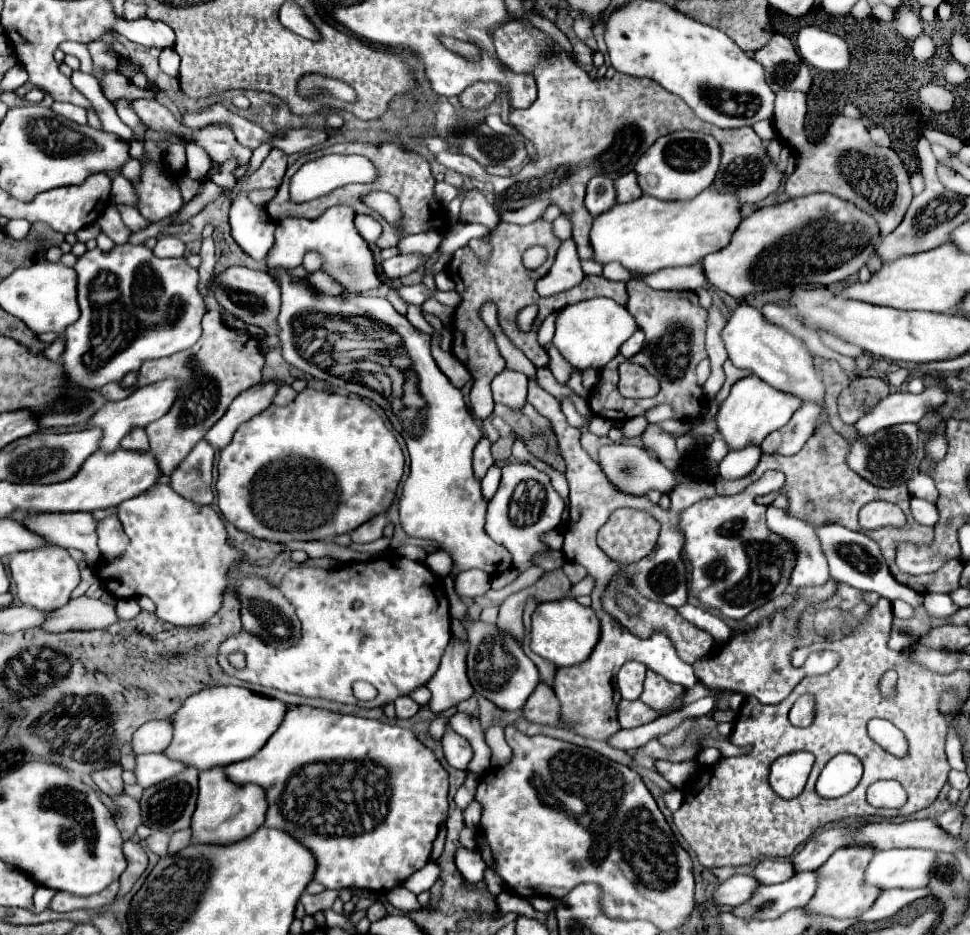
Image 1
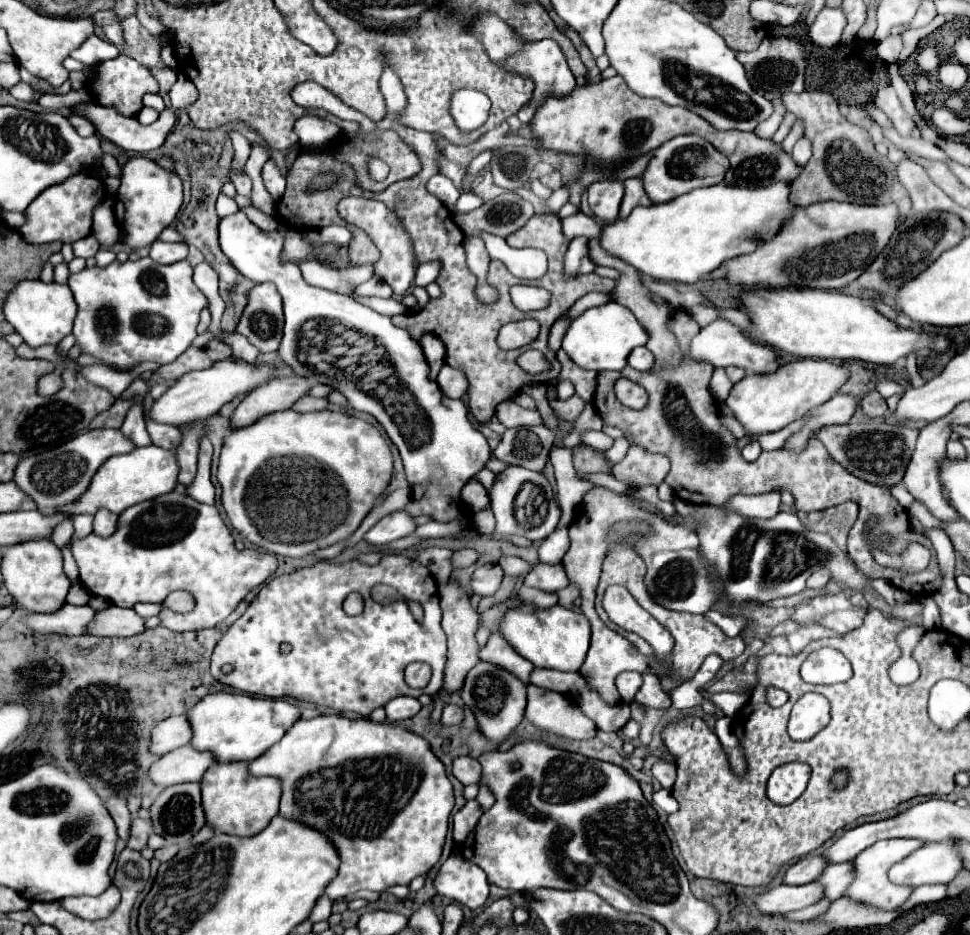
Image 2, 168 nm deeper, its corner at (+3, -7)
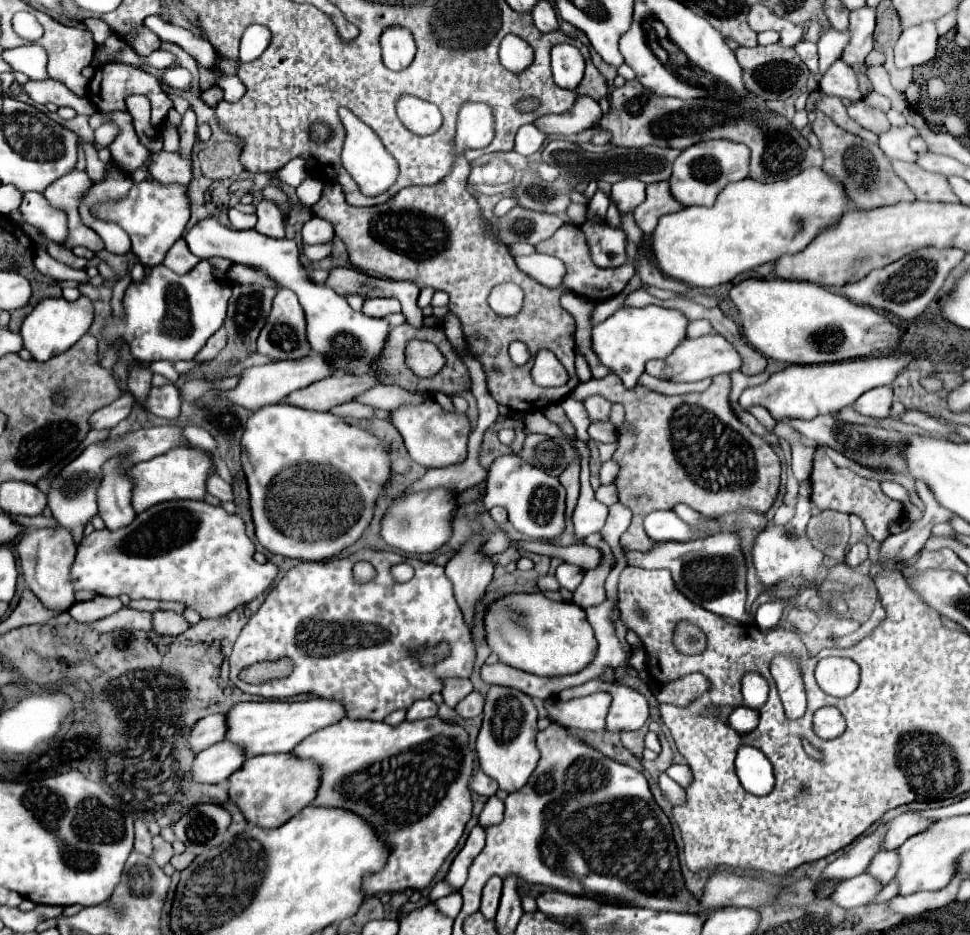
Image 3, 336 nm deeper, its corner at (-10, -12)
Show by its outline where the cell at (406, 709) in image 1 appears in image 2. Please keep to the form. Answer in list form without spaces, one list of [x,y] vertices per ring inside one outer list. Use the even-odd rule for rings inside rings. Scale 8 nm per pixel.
[[[411,696],[393,698],[385,706],[385,712],[387,712],[387,720],[389,722],[401,722],[401,720],[413,718],[419,710],[421,710],[421,702],[417,698],[411,698]]]

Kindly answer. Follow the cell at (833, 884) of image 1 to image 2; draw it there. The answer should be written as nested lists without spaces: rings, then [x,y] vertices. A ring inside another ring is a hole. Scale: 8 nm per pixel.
[[[897,838],[897,840],[879,840],[875,842],[871,848],[863,850],[853,862],[855,862],[855,872],[857,872],[857,878],[855,882],[849,886],[849,890],[845,892],[845,896],[849,898],[855,898],[857,902],[863,902],[863,904],[869,904],[869,906],[877,906],[877,908],[885,908],[885,910],[891,910],[891,908],[897,908],[901,906],[913,892],[911,886],[897,886],[893,884],[889,878],[887,878],[887,872],[889,872],[889,866],[893,866],[895,862],[903,860],[905,856],[909,856],[913,850],[919,850],[923,846],[921,840],[913,840],[913,838]]]

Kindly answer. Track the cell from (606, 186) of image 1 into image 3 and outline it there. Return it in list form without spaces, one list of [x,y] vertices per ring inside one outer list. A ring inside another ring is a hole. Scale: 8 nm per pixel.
[[[624,179],[612,185],[610,191],[610,199],[616,203],[618,211],[624,213],[632,213],[642,201],[644,201],[644,183],[638,179]]]

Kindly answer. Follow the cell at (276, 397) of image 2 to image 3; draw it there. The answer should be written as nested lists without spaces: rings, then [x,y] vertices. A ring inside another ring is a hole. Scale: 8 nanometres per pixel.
[[[334,373],[326,379],[320,379],[304,389],[290,393],[286,399],[282,399],[282,403],[294,405],[300,409],[310,409],[310,411],[328,411],[334,405],[352,401],[356,395],[364,393],[376,383],[378,381],[370,375]]]

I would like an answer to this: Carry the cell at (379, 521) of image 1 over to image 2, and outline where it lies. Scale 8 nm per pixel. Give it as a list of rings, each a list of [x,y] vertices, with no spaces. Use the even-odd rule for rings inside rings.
[[[397,510],[393,514],[387,514],[385,518],[381,518],[367,534],[365,534],[365,540],[369,544],[375,544],[375,546],[383,546],[383,544],[389,544],[393,540],[399,540],[399,538],[405,538],[409,534],[415,532],[415,518],[405,512],[405,510]]]

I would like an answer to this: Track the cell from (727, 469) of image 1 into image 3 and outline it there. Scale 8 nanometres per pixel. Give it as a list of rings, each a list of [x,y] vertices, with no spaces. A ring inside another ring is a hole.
[[[752,407],[750,409],[750,413],[768,429],[768,431],[774,431],[774,427],[776,427],[776,421],[770,417],[770,413],[764,409],[764,407]]]

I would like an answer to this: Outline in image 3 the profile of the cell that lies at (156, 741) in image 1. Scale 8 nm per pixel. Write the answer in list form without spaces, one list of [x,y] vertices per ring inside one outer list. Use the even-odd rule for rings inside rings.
[[[208,715],[200,721],[196,721],[196,725],[190,729],[188,745],[194,753],[198,753],[198,751],[222,741],[224,733],[226,733],[224,715]]]

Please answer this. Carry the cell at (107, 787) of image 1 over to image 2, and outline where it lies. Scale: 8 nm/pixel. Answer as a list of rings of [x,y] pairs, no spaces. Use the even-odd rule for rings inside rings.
[[[113,796],[109,800],[105,800],[105,806],[109,810],[109,814],[113,816],[115,824],[117,824],[117,832],[121,840],[129,838],[129,828],[131,828],[131,814],[127,810],[127,802],[119,796]]]

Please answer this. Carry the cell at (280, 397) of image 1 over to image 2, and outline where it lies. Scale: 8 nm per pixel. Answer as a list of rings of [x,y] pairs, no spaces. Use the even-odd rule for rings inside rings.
[[[305,396],[305,398],[301,398],[299,402],[295,402],[293,410],[295,410],[295,412],[319,412],[319,410],[325,410],[327,406],[329,406],[329,400],[327,400],[327,398]]]

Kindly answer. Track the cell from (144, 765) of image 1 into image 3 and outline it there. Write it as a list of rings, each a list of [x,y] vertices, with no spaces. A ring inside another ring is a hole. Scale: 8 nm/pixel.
[[[220,741],[196,755],[190,769],[190,779],[200,785],[220,785],[242,767],[244,759],[246,757],[240,747]]]

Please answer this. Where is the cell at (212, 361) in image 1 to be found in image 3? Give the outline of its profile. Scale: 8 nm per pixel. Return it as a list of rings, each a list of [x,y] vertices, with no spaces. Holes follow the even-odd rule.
[[[210,471],[208,479],[206,479],[206,491],[214,497],[218,497],[220,501],[232,501],[232,487],[230,483],[226,483],[216,471]]]

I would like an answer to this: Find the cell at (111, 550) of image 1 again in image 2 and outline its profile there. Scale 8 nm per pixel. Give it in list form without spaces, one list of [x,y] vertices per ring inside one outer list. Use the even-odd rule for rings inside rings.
[[[105,508],[97,510],[95,520],[93,520],[93,532],[95,534],[99,534],[101,538],[107,538],[109,534],[113,534],[115,526],[117,526],[117,514],[113,514],[113,512],[105,510]]]

